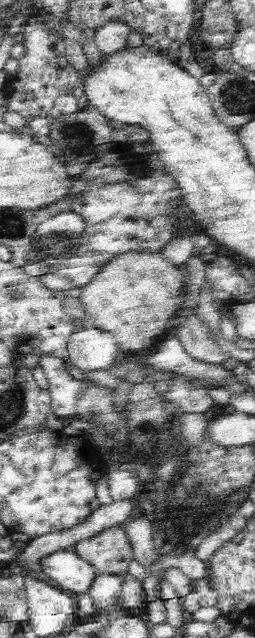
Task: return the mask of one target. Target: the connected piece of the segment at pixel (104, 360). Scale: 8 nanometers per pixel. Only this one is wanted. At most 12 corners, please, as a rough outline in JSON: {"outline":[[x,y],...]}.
{"outline":[[92,326],[72,332],[68,359],[83,372],[115,366],[112,334]]}

